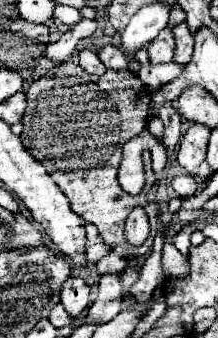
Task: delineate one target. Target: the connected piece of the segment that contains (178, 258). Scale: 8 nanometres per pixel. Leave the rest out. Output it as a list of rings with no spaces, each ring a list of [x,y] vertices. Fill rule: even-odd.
[[[169,241],[163,245],[161,263],[163,263],[163,273],[167,277],[179,277],[181,279],[181,277],[189,275],[189,259],[187,259],[187,255],[179,253],[175,249],[175,245],[169,243]]]

